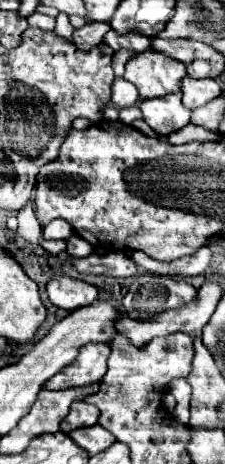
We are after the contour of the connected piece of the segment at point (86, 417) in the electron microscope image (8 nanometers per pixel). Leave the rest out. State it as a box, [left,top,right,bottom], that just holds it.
[61,401,99,433]

